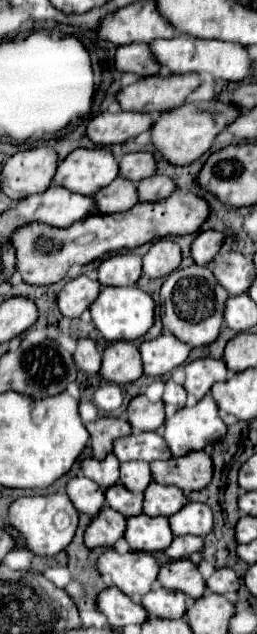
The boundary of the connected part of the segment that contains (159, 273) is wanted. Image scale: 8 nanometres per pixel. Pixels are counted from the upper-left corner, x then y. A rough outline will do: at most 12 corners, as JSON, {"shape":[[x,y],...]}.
{"shape":[[168,238],[152,244],[144,260],[148,278],[172,274],[182,260]]}

